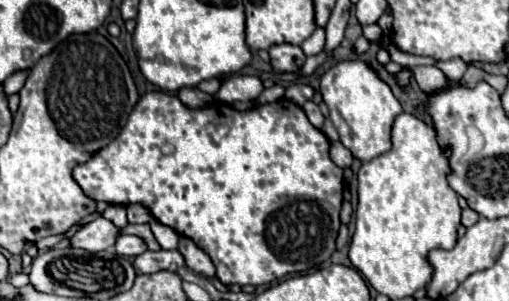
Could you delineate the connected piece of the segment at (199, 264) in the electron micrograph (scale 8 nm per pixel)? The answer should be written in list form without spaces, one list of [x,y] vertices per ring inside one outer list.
[[[180,237],[180,247],[178,247],[178,251],[184,255],[186,265],[188,265],[190,269],[206,273],[208,279],[214,277],[216,269],[214,269],[214,265],[212,265],[212,259],[208,257],[208,253],[204,253],[200,247],[196,247],[196,243],[194,243],[192,239]]]

